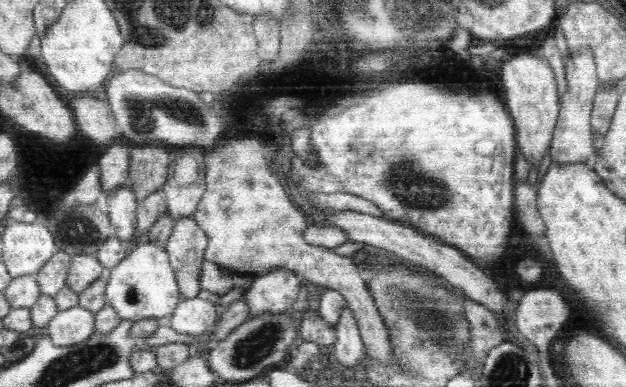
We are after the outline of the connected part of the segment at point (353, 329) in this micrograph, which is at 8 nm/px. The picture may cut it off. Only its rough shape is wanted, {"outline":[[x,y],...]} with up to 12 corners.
{"outline":[[345,303],[328,362],[351,369],[366,352],[357,318]]}

